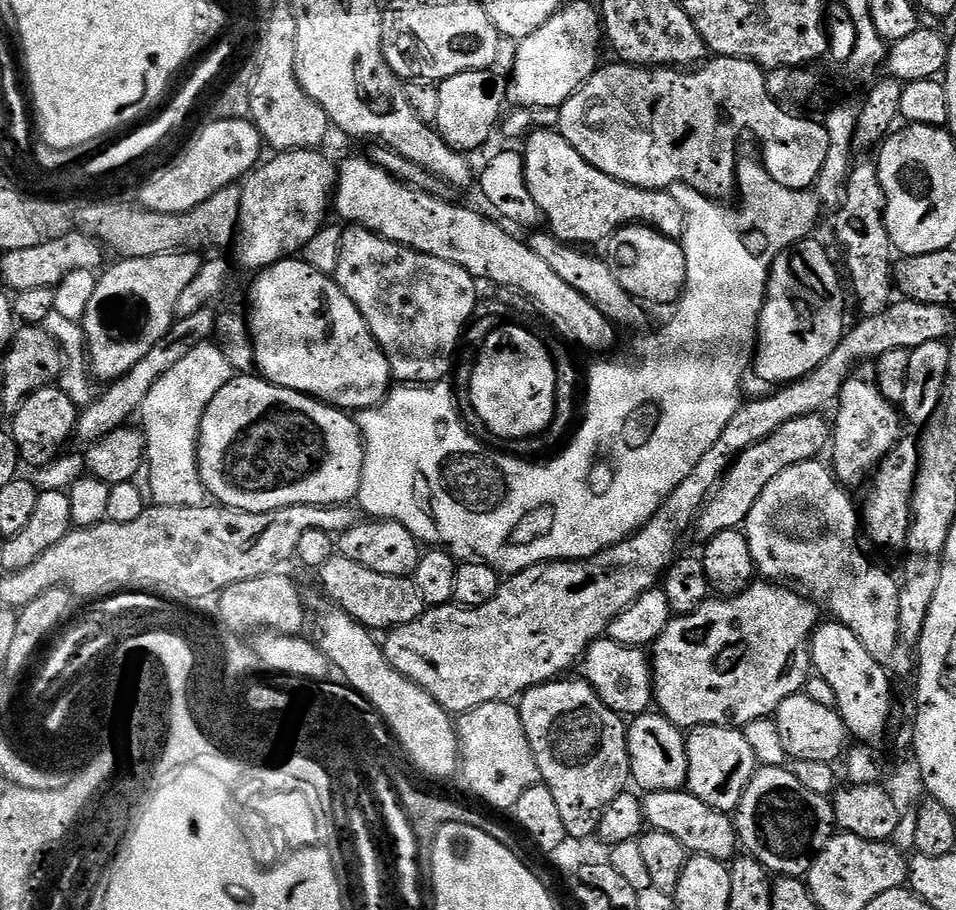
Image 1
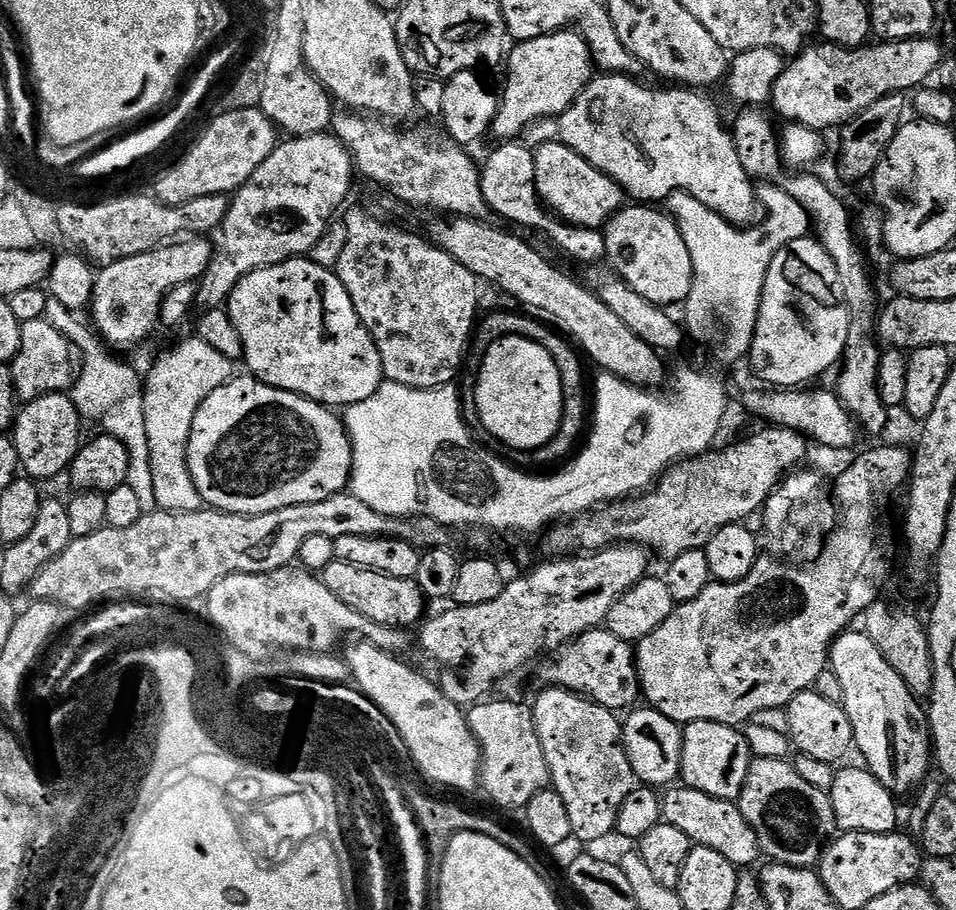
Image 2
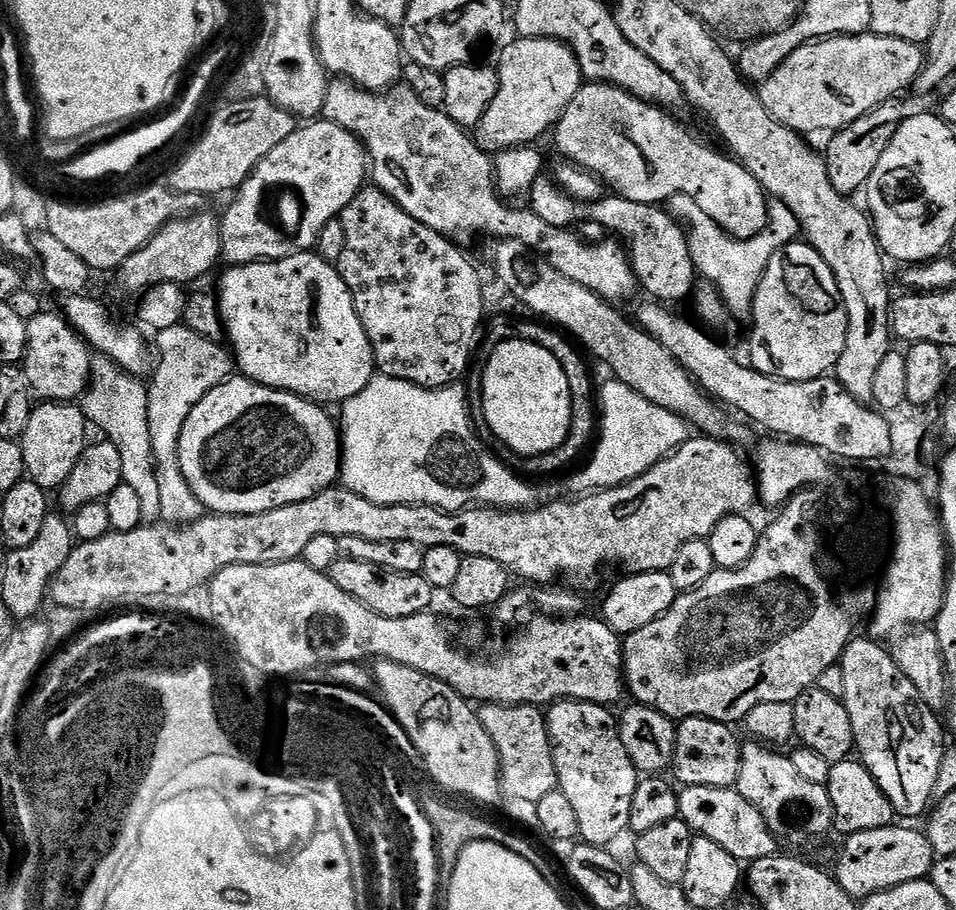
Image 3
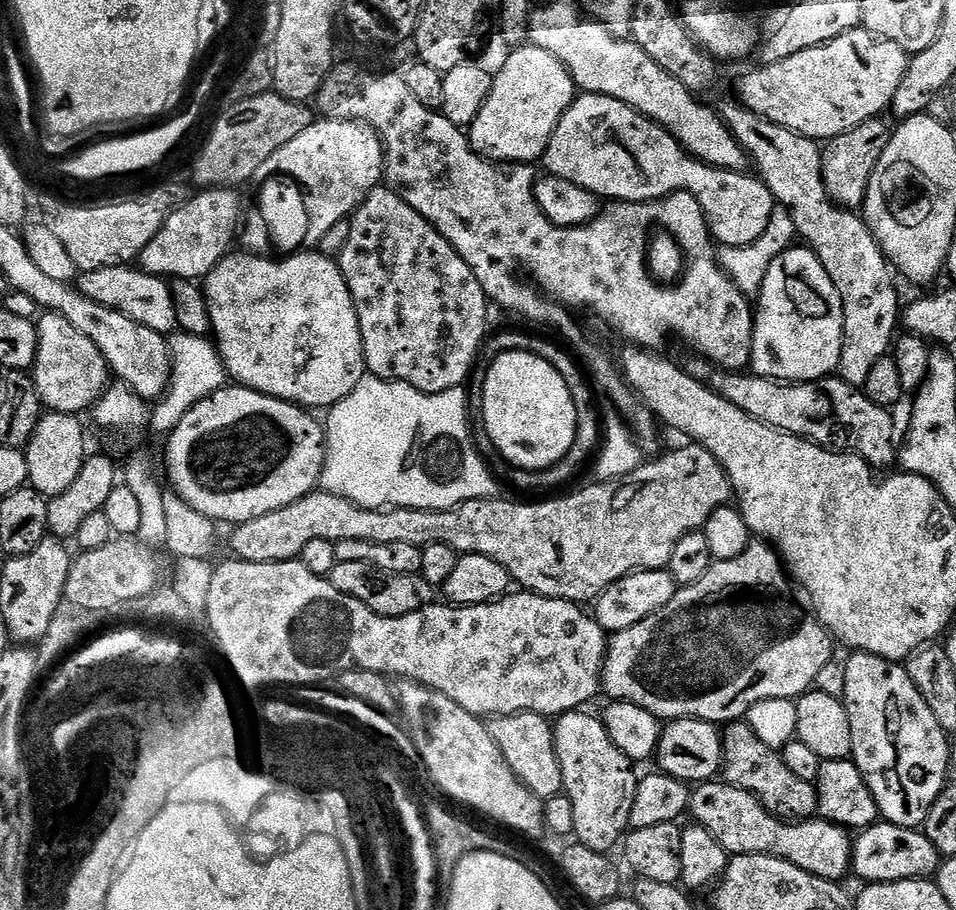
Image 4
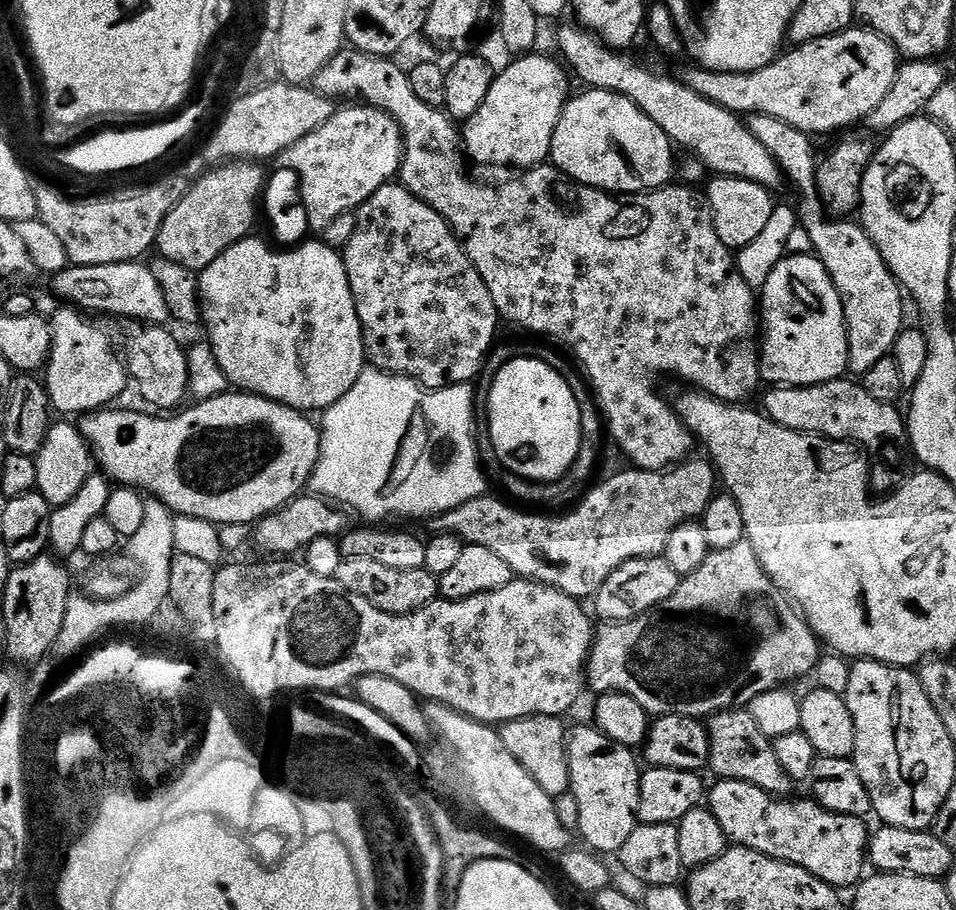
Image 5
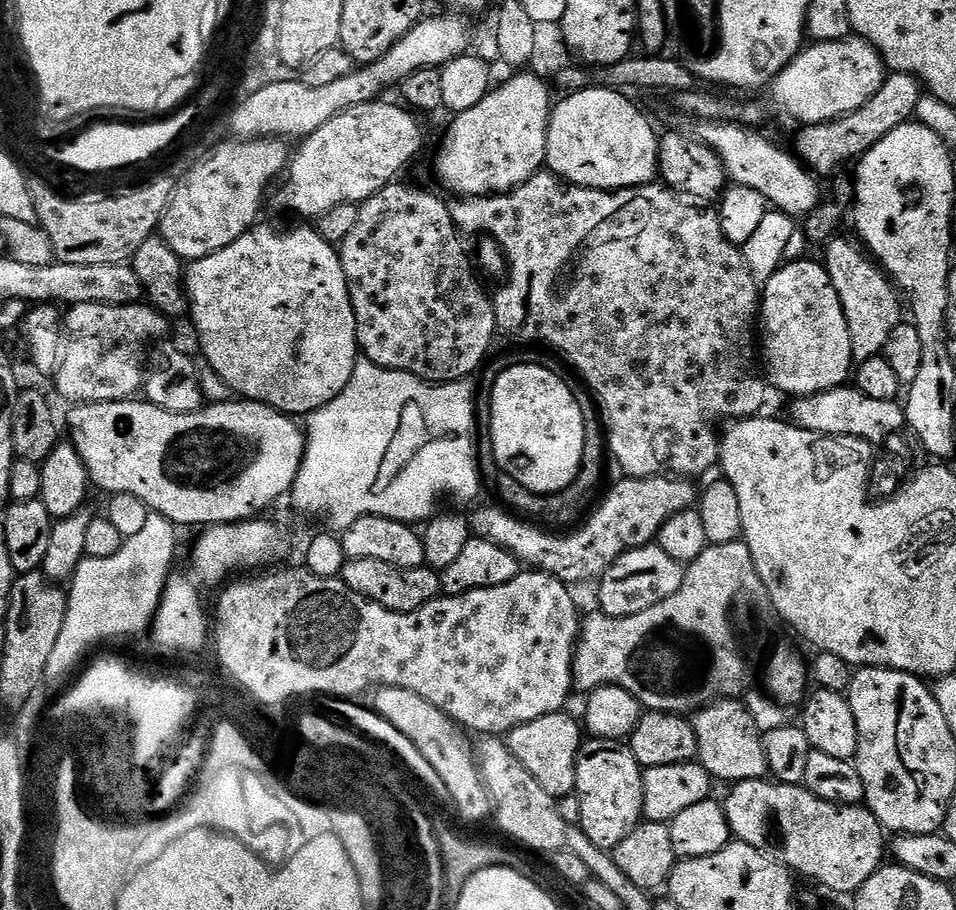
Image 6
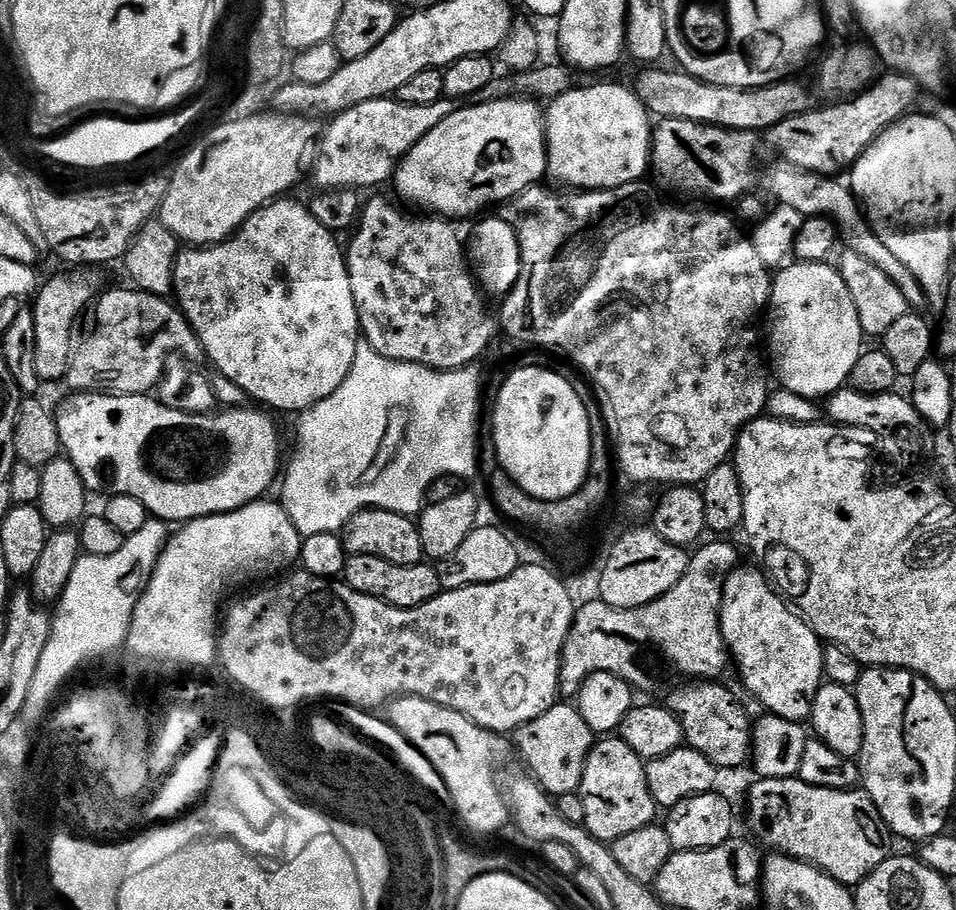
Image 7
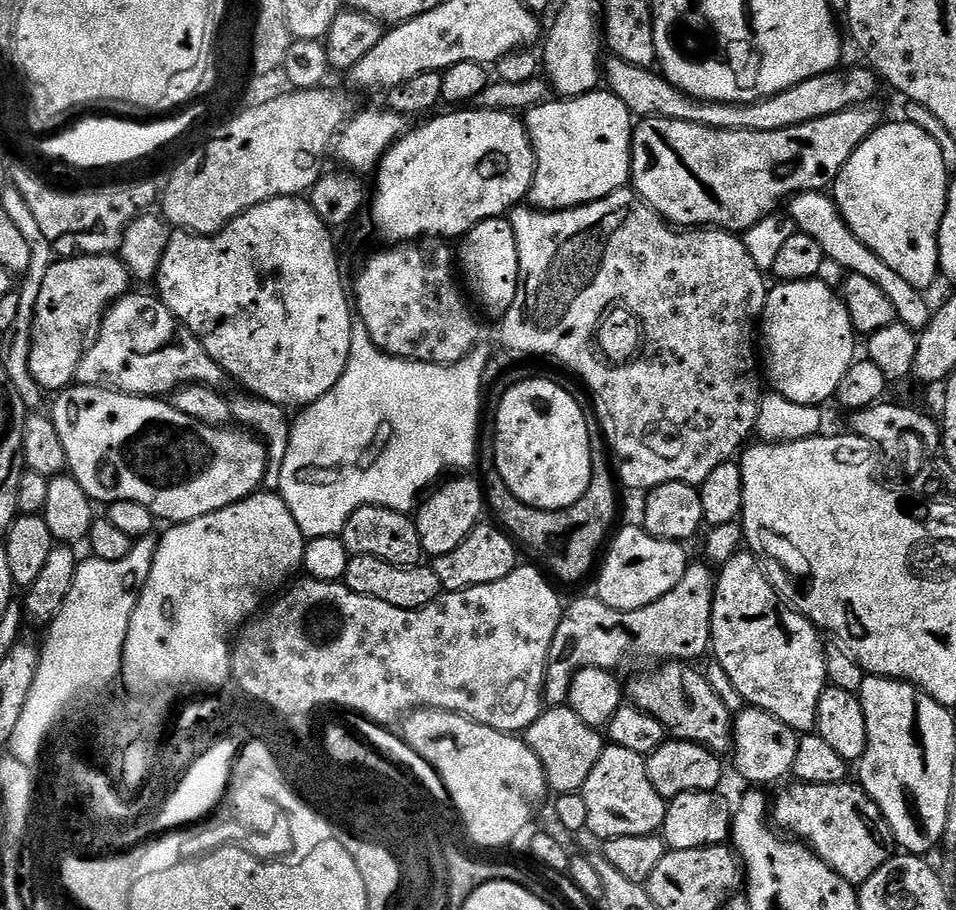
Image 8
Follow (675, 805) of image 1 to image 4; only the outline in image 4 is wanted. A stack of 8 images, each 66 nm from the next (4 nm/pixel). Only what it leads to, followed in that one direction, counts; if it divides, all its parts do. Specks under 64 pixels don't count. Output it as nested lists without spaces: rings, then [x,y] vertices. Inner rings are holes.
[[[701,782],[690,792],[690,816],[701,824],[732,856],[758,854],[789,860],[811,876],[843,881],[852,866],[853,837],[849,829],[823,818],[789,822],[772,816],[752,792],[725,782]]]

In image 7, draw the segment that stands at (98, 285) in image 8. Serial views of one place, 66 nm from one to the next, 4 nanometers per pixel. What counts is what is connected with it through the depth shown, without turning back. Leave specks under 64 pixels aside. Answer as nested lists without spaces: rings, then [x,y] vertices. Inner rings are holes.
[[[72,276],[52,280],[43,288],[44,285],[39,289],[35,297],[36,304],[34,303],[37,334],[42,334],[42,356],[36,356],[37,374],[44,382],[63,381],[68,375],[68,363],[72,360],[74,351],[72,335],[76,332],[76,323],[84,311],[85,313],[89,311],[94,295],[92,296],[92,288],[86,281],[75,280]]]

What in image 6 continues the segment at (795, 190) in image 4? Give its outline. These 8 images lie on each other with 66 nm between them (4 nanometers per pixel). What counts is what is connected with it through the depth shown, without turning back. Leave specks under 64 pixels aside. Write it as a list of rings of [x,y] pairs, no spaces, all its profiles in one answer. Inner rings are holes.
[[[839,238],[833,239],[824,248],[826,250],[822,265],[833,282],[834,290],[837,291],[842,310],[845,312],[846,325],[850,332],[852,359],[863,362],[881,355],[887,349],[890,338],[902,323],[902,317],[900,300],[896,297],[897,289],[893,281],[885,275],[881,265],[871,255],[865,254],[859,243],[856,244]]]

